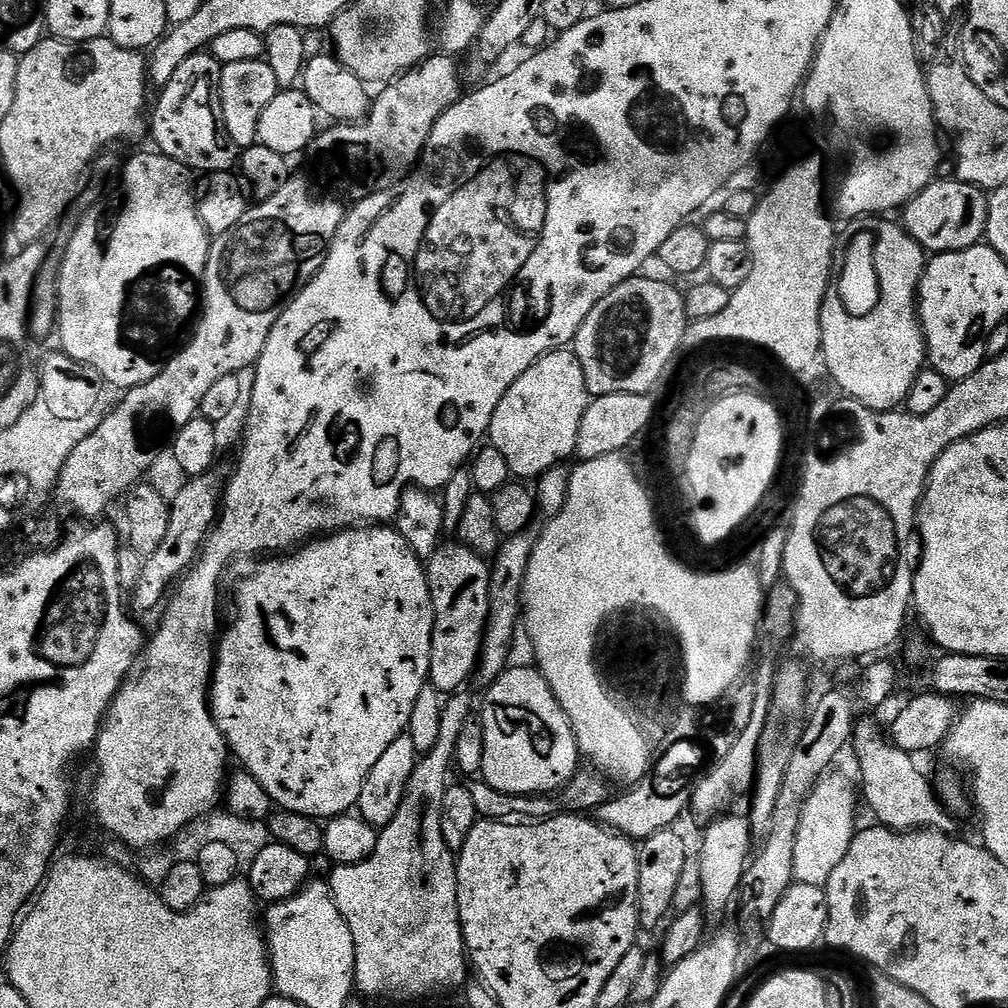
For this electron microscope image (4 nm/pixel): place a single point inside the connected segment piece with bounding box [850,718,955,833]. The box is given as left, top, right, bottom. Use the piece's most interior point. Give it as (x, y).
(895, 788)

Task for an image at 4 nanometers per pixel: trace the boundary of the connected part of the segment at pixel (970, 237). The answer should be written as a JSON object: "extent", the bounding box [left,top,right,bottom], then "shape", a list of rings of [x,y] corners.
{"extent":[902,178,988,253],"shape":[[[937,178],[927,184],[902,209],[904,229],[924,248],[925,253],[957,252],[981,243],[988,231],[988,196],[985,189],[955,178]]]}

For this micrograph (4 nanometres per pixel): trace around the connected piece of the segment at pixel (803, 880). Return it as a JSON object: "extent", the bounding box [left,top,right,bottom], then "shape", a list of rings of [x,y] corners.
{"extent":[794,775,858,885],"shape":[[[825,775],[820,783],[814,786],[806,806],[802,810],[802,822],[798,826],[798,838],[794,842],[794,874],[801,884],[827,885],[830,874],[834,874],[838,862],[846,858],[846,850],[850,850],[852,837],[858,831],[856,824],[856,800],[858,804],[858,792],[852,789],[852,784],[844,776]]]}

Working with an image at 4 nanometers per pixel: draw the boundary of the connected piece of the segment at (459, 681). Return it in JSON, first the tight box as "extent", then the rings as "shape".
{"extent":[426,542,490,694],"shape":[[[444,542],[427,557],[426,571],[434,614],[428,684],[440,694],[459,693],[478,666],[490,606],[490,564],[459,542]]]}

